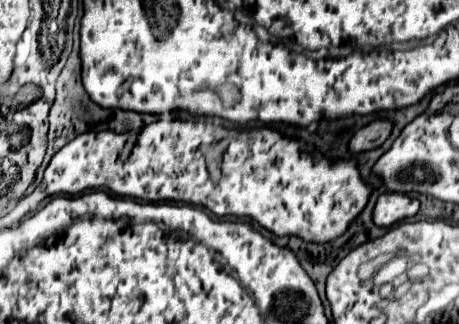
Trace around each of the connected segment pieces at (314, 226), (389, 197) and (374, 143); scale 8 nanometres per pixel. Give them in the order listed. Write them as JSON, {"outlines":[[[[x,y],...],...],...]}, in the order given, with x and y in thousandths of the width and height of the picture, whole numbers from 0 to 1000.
{"outlines":[[[[379,343],[370,367],[342,370],[303,401],[298,444],[272,488],[264,475],[277,444],[281,444],[277,407],[222,401],[172,414],[163,432],[150,438],[150,451],[142,451],[111,488],[107,512],[98,519],[98,549],[76,580],[76,593],[54,605],[37,630],[37,642],[24,660],[15,660],[20,698],[41,685],[68,648],[76,648],[85,623],[111,599],[172,599],[190,580],[237,580],[259,605],[285,605],[320,623],[377,617],[442,636],[477,673],[486,667],[547,673],[603,728],[638,722],[669,747],[717,747],[756,710],[756,698],[795,642],[808,599],[808,580],[786,556],[769,494],[734,494],[721,506],[695,475],[678,481],[678,457],[664,457],[660,438],[630,432],[595,395],[547,395],[529,407],[495,401],[490,377],[479,364],[455,367],[416,358],[399,343]]],[[[839,593],[821,611],[817,648],[813,648],[813,685],[826,704],[843,704],[878,673],[904,667],[913,654],[913,617],[895,611],[887,599],[865,593]]],[[[817,370],[804,389],[791,389],[782,407],[773,407],[773,420],[756,444],[756,463],[765,475],[817,463],[817,457],[826,457],[843,432],[847,407],[852,407],[852,377]]]]}

